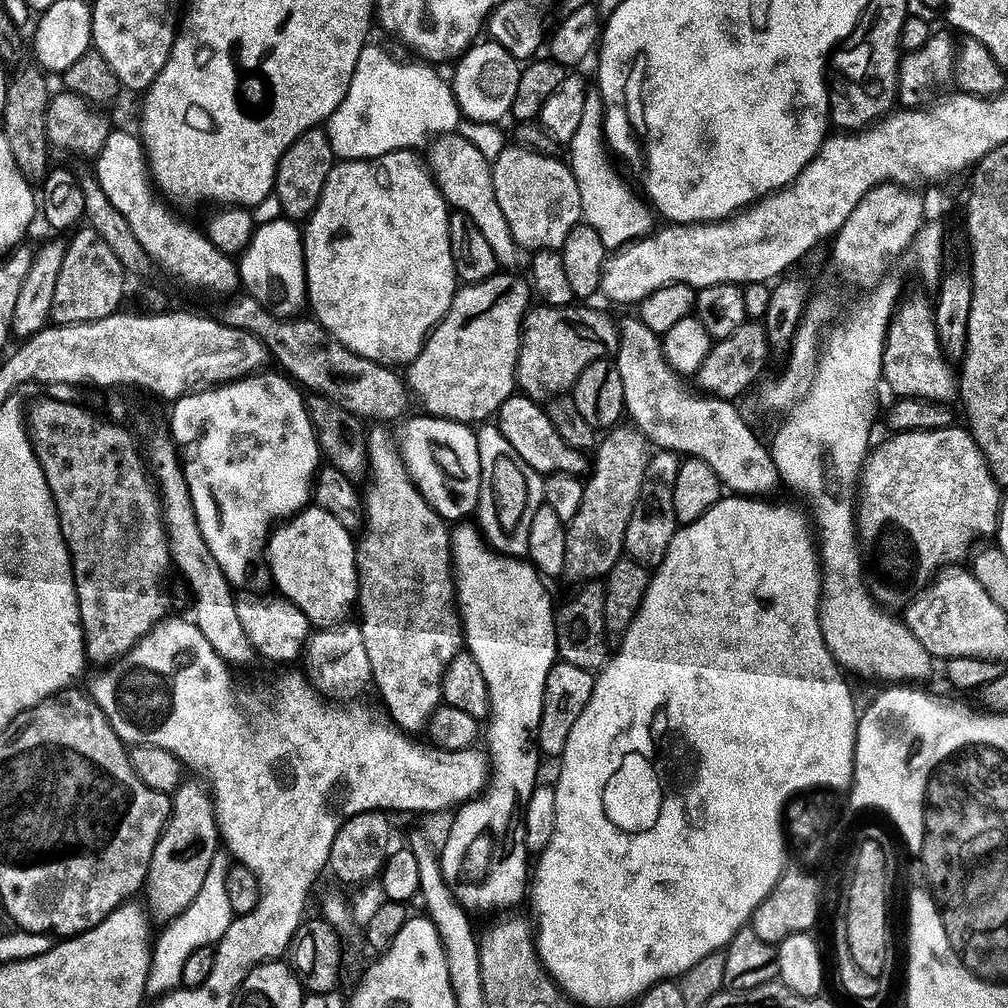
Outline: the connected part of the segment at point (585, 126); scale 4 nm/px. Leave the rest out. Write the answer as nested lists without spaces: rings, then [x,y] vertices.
[[[589,95],[586,114],[582,114],[582,126],[578,126],[578,134],[574,134],[570,151],[570,167],[576,176],[579,194],[582,196],[585,223],[598,230],[603,244],[609,251],[614,252],[627,247],[645,238],[655,229],[653,211],[645,203],[636,204],[627,184],[612,169],[609,158],[604,156],[604,106],[599,95]]]

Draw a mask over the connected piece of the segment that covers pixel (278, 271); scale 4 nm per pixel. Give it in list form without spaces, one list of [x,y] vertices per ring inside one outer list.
[[[281,218],[259,225],[238,265],[247,295],[275,316],[296,318],[309,307],[303,231],[293,221]]]

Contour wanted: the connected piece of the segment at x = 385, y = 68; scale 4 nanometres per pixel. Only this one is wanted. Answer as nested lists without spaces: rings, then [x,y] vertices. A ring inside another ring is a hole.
[[[369,46],[364,49],[362,58],[358,58],[358,70],[354,74],[354,82],[350,82],[350,90],[326,125],[330,138],[330,146],[334,150],[337,161],[345,160],[377,160],[391,152],[407,152],[419,149],[419,144],[427,145],[433,138],[455,133],[462,123],[459,104],[453,92],[453,85],[439,76],[435,67],[424,62],[403,64],[395,60],[388,52]]]

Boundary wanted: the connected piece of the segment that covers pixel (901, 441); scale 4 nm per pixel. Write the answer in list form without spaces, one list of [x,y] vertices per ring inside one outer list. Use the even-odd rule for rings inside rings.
[[[953,426],[928,432],[902,432],[893,435],[890,438],[893,440],[886,441],[877,452],[875,449],[864,462],[862,475],[858,481],[858,528],[862,533],[863,543],[865,545],[867,545],[866,543],[872,544],[872,556],[880,563],[876,572],[880,575],[881,582],[884,583],[880,588],[880,596],[878,592],[878,600],[881,605],[896,604],[903,596],[909,595],[908,597],[911,597],[913,594],[919,593],[941,570],[967,561],[973,551],[972,543],[975,540],[980,540],[983,536],[995,537],[1000,531],[1000,506],[1002,503],[1000,495],[1002,495],[1002,489],[996,483],[995,477],[992,476],[988,459],[985,458],[978,442],[972,437],[971,431],[961,428]]]

